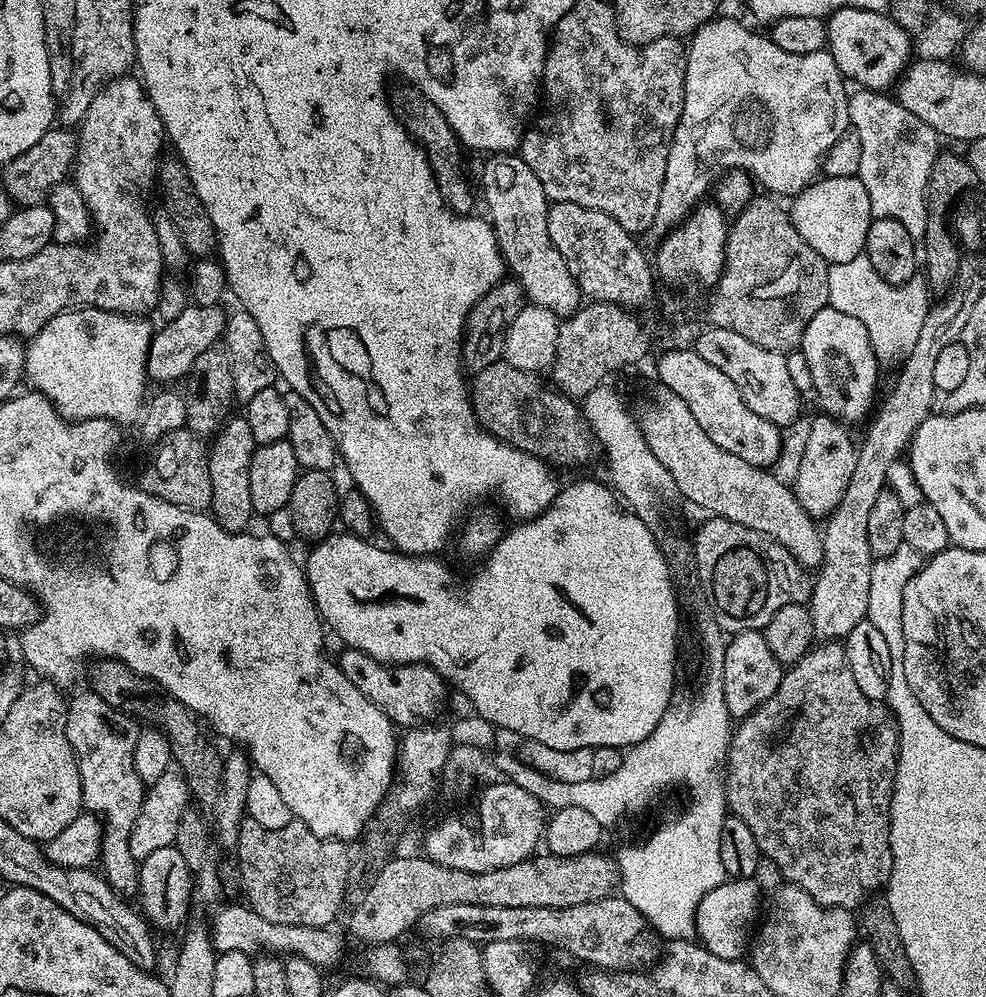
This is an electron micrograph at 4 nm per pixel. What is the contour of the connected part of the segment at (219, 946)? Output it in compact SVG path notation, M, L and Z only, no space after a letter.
M247 903L228 904L212 916L210 935L217 953L238 950L249 954L279 954L281 957L301 956L322 970L329 970L344 956L343 931L335 932L332 926L314 924L279 924L266 922Z

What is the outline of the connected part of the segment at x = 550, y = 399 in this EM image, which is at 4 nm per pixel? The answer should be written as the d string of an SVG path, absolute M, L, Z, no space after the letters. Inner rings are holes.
M504 360L479 369L473 376L476 377L471 377L470 380L472 409L482 427L487 428L492 435L503 440L505 444L528 452L531 456L536 456L552 466L587 462L588 455L592 452L593 441L590 439L590 428L582 415L581 405L573 397L565 396L559 388L546 382L543 375L518 370L518 366L510 366Z

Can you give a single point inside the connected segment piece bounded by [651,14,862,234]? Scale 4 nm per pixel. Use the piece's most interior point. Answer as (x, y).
(748, 105)

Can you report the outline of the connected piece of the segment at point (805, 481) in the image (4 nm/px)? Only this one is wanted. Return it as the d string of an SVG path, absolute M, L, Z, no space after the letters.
M827 414L820 417L808 428L808 437L804 440L804 453L800 456L800 465L796 468L796 484L794 491L801 506L813 518L827 518L831 516L842 502L842 494L846 494L846 486L850 482L850 474L854 474L856 465L857 441L839 420L833 420Z

